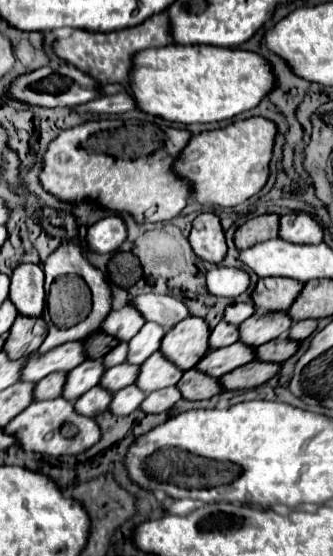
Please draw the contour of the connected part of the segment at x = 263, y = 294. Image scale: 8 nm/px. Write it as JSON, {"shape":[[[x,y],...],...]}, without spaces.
{"shape":[[[283,277],[259,279],[251,293],[251,303],[255,305],[255,309],[263,311],[287,311],[301,289],[303,283],[297,283],[293,279]]]}

